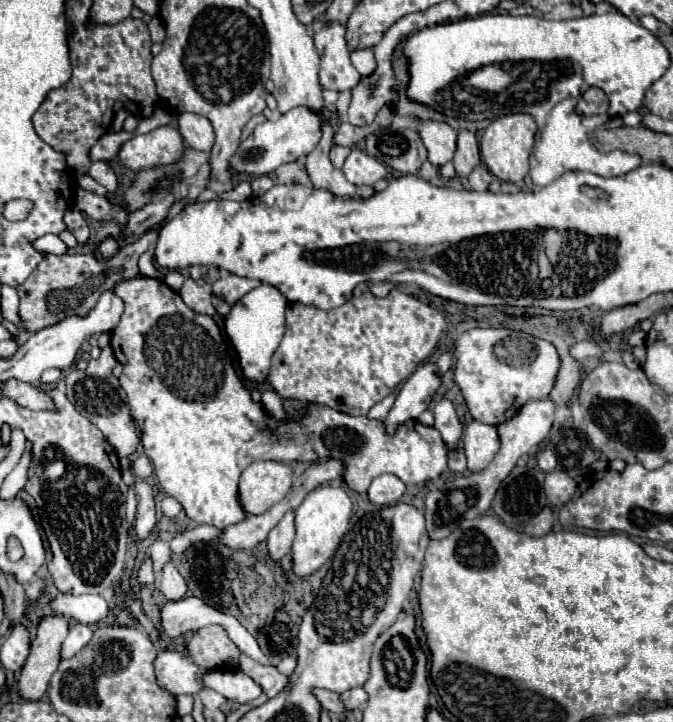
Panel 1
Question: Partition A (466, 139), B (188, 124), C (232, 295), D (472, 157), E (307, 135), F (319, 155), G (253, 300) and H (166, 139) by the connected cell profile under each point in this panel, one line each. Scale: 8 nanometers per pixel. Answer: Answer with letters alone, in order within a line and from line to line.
A D
B
C
E
F
G
H

